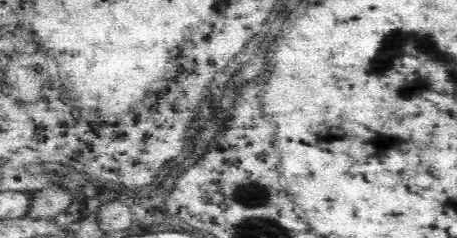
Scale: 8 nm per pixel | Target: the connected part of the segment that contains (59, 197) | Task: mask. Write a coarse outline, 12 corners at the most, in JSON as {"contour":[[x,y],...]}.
{"contour":[[63,185],[30,193],[27,216],[59,218],[75,195]]}

